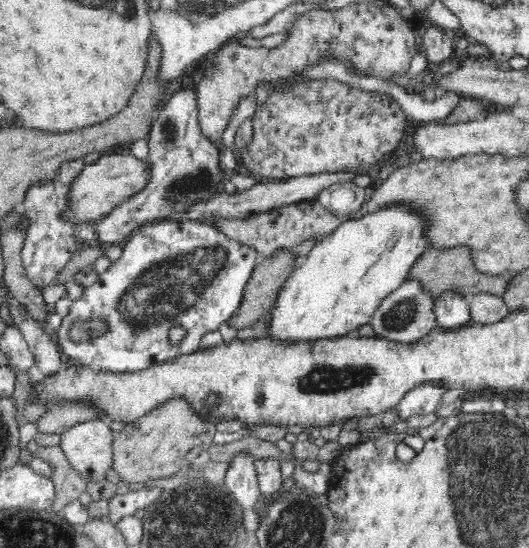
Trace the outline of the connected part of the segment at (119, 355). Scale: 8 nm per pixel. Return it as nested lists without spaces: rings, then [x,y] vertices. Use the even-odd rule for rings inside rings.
[[[181,217],[144,224],[138,227],[138,231],[123,247],[120,258],[100,274],[93,285],[84,289],[82,297],[73,301],[68,315],[63,317],[61,326],[55,332],[55,343],[70,363],[90,365],[94,370],[116,373],[139,372],[154,365],[162,365],[178,356],[186,356],[186,353],[199,351],[196,350],[196,343],[200,343],[202,335],[218,331],[218,327],[238,311],[246,285],[260,258],[254,246],[230,238],[209,221]],[[96,318],[110,322],[110,331],[98,339],[86,342],[70,338],[72,323]],[[176,323],[184,323],[190,329],[190,335],[180,345],[172,345],[168,335]]]

